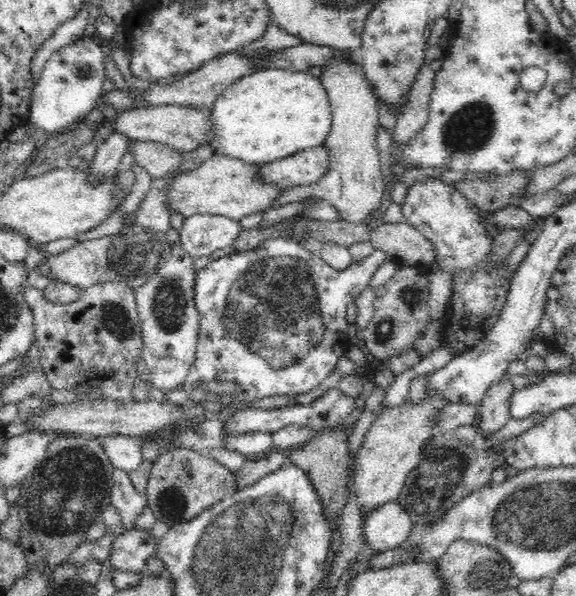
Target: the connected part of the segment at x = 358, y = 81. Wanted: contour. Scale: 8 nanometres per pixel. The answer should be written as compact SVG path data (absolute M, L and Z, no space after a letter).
M334 56L322 68L321 81L331 104L330 134L325 140L330 155L330 169L314 185L284 189L284 194L268 208L315 198L328 202L338 213L340 221L367 224L367 219L382 205L385 191L380 153L377 147L378 97L366 78L362 63L352 56Z

